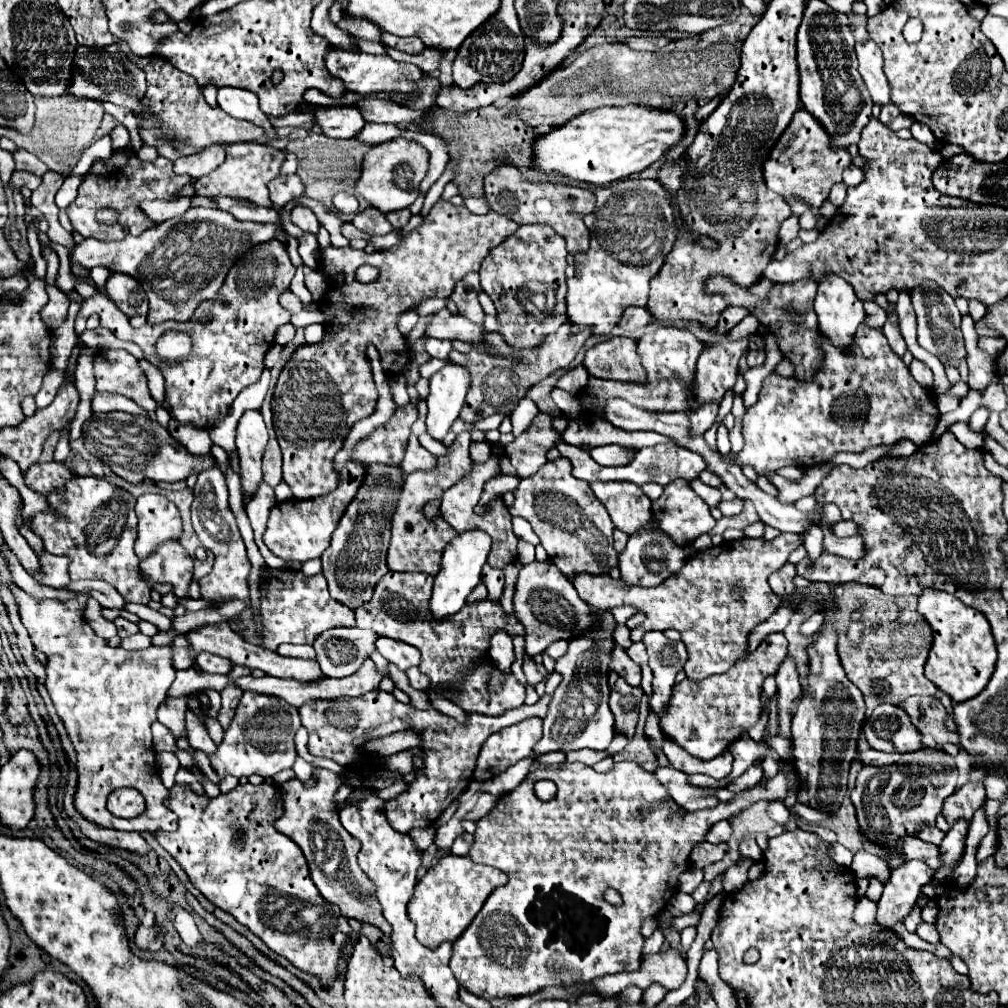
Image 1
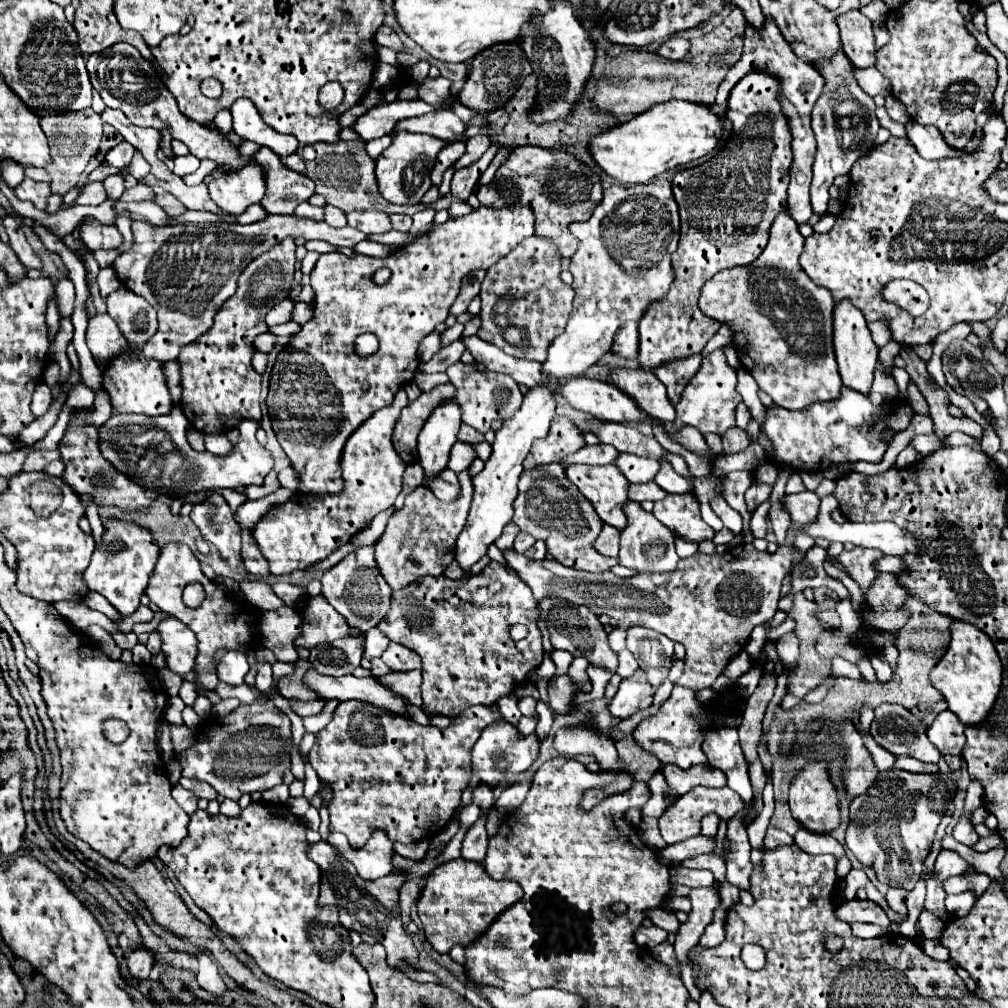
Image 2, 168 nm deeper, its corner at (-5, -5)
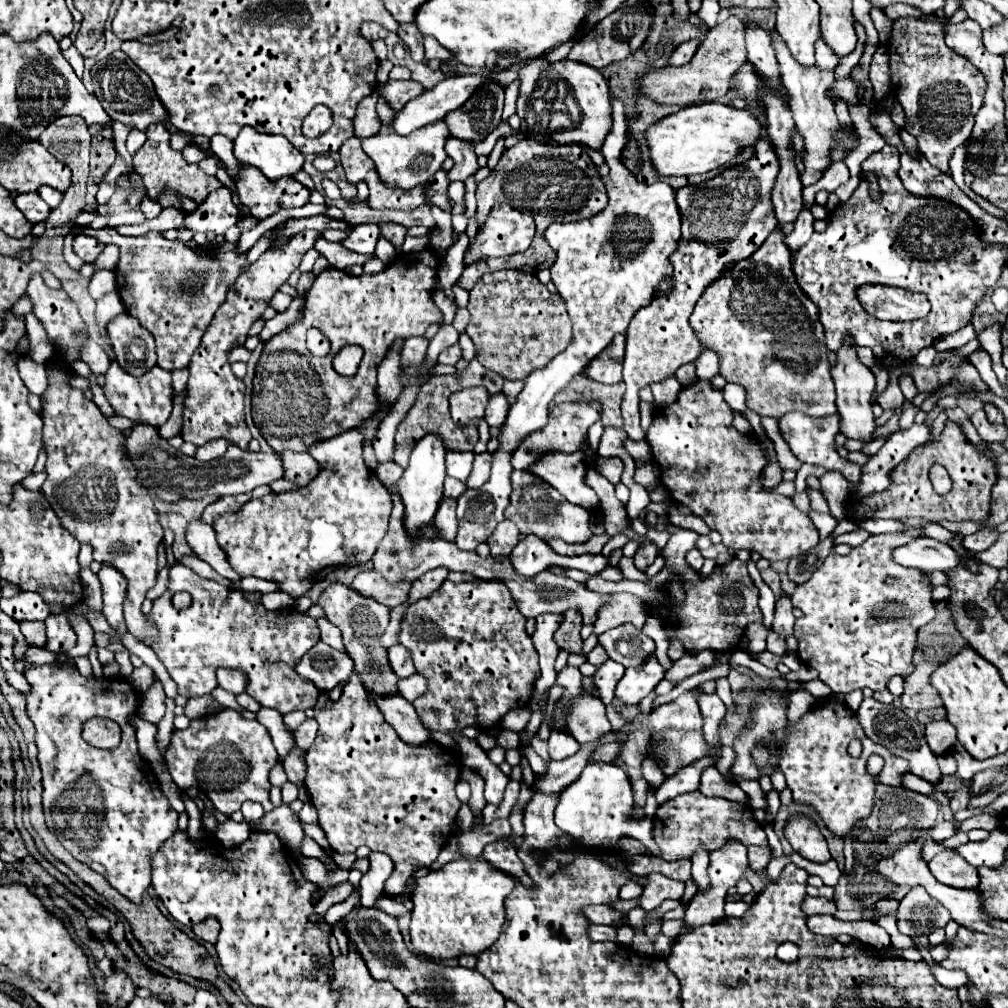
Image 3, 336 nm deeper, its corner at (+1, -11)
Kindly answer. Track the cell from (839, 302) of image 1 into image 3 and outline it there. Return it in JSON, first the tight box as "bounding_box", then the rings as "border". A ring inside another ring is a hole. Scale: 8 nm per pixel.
{"bounding_box":[830,340,876,440],"border":[[[844,340],[840,352],[836,354],[836,366],[832,366],[830,374],[832,374],[832,380],[836,384],[836,406],[838,406],[838,414],[840,414],[840,432],[846,436],[846,438],[860,438],[860,440],[872,440],[874,436],[874,414],[872,414],[872,394],[874,394],[874,388],[876,388],[876,382],[874,382],[874,374],[870,372],[868,366],[864,366],[860,360],[858,360],[858,348],[856,344],[852,344],[852,340]]]}

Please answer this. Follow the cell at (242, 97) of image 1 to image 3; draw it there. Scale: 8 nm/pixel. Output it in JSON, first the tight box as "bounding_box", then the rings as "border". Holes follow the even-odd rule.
{"bounding_box":[234,126,304,180],"border":[[[248,126],[234,140],[234,156],[262,170],[268,180],[294,176],[304,164],[304,156],[284,136],[260,134]]]}

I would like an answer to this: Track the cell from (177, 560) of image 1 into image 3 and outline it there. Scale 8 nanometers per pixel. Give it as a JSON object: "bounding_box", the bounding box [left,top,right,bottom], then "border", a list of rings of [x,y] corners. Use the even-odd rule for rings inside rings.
{"bounding_box":[150,564,320,714],"border":[[[178,564],[170,568],[168,576],[168,588],[162,596],[154,600],[154,608],[150,612],[150,618],[158,624],[160,636],[156,640],[154,652],[170,672],[172,680],[178,684],[178,694],[182,696],[206,696],[210,694],[218,684],[216,684],[216,670],[218,668],[232,668],[232,670],[242,670],[248,676],[248,688],[246,692],[258,700],[262,706],[274,708],[280,714],[294,712],[294,710],[306,710],[314,708],[318,700],[318,688],[310,682],[304,680],[300,674],[296,674],[296,664],[302,660],[302,656],[320,640],[320,630],[316,626],[316,620],[298,612],[296,608],[284,608],[284,612],[270,612],[262,604],[252,604],[248,602],[240,592],[228,590],[226,586],[214,582],[214,580],[204,580],[190,568]],[[180,590],[186,590],[192,594],[192,606],[186,610],[178,610],[172,604],[172,596]]]}

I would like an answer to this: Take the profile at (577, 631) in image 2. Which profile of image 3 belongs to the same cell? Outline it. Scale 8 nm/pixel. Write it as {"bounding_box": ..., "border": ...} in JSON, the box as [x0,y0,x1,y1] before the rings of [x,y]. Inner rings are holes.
{"bounding_box":[554,610,584,656],"border":[[[568,610],[562,614],[562,622],[554,634],[554,640],[556,644],[566,650],[568,654],[580,654],[584,656],[582,652],[582,644],[584,640],[580,638],[580,628],[582,628],[582,616],[576,612],[576,610]]]}

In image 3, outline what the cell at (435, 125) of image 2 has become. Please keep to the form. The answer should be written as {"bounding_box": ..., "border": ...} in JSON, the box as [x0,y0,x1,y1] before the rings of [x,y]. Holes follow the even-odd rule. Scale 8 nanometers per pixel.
{"bounding_box":[444,136,478,182],"border":[[[448,136],[444,148],[446,148],[448,156],[454,160],[452,170],[448,170],[448,174],[446,174],[450,182],[466,180],[470,174],[474,174],[478,170],[474,146],[468,144],[468,140],[456,140],[454,136]]]}

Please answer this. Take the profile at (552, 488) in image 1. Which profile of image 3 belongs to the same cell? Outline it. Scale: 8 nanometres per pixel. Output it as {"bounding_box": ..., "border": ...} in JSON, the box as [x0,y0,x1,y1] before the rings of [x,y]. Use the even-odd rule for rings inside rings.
{"bounding_box":[506,470,592,544],"border":[[[514,470],[512,474],[512,496],[510,496],[510,506],[506,508],[506,518],[512,520],[522,534],[534,534],[544,538],[560,538],[566,544],[572,542],[586,542],[592,532],[588,528],[588,518],[590,512],[582,506],[568,504],[556,488],[550,484],[544,484],[540,476],[532,476],[528,470]]]}

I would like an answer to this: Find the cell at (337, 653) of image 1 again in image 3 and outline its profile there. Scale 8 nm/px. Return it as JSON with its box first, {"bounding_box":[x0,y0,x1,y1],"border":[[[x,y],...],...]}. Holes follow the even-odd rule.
{"bounding_box":[296,640,354,690],"border":[[[322,640],[316,642],[296,666],[296,672],[310,680],[318,690],[332,690],[354,670],[352,658],[346,652],[334,650]]]}

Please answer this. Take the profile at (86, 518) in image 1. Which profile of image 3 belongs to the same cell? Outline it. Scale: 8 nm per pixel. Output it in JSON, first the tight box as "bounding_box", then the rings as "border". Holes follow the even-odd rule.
{"bounding_box":[98,564,126,634],"border":[[[102,564],[98,572],[100,584],[102,584],[102,598],[104,598],[104,616],[112,628],[118,630],[118,634],[126,632],[124,624],[124,596],[126,596],[126,580],[112,568],[110,564]]]}

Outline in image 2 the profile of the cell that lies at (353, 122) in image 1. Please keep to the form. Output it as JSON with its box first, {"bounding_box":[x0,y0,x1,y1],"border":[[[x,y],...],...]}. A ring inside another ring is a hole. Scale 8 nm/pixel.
{"bounding_box":[354,98,436,142],"border":[[[420,98],[396,100],[392,104],[382,104],[382,106],[372,108],[368,114],[358,118],[358,122],[354,124],[354,130],[362,136],[364,142],[368,142],[372,138],[382,138],[382,136],[390,134],[400,120],[422,116],[422,114],[428,114],[434,110],[436,110],[434,106],[426,104]]]}

